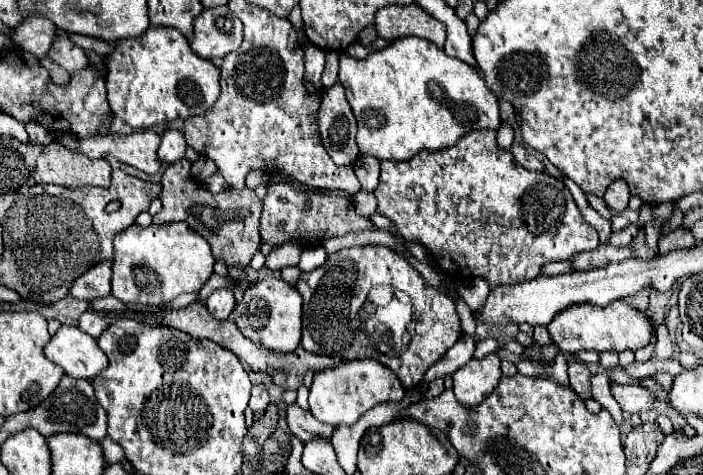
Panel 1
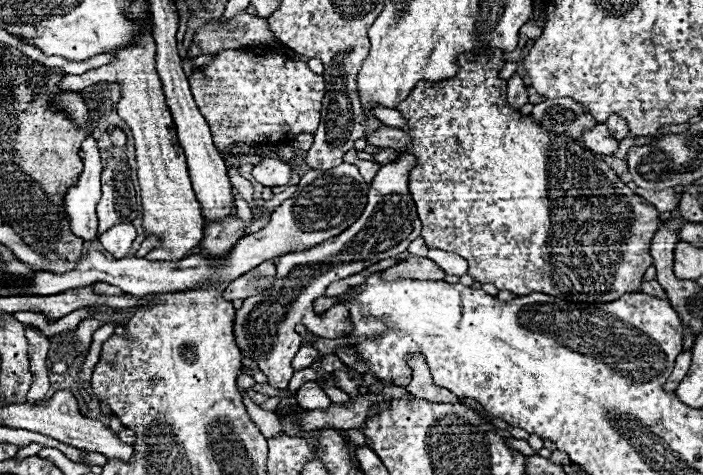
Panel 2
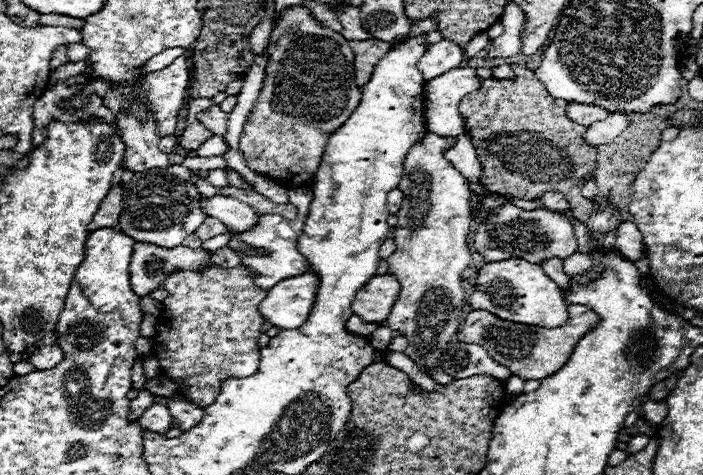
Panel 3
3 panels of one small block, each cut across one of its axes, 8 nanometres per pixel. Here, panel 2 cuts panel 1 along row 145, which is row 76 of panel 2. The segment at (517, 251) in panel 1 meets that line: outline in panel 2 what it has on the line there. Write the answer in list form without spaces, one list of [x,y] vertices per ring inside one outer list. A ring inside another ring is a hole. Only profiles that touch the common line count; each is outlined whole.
[[[488,52],[480,56],[462,54],[458,58],[458,64],[460,70],[454,78],[436,84],[418,82],[414,92],[404,102],[398,104],[398,110],[408,120],[406,132],[412,136],[410,154],[418,158],[418,166],[410,174],[410,194],[418,208],[418,218],[422,222],[420,236],[426,240],[426,246],[446,252],[456,252],[468,262],[468,276],[472,276],[480,284],[494,284],[498,290],[508,290],[514,296],[528,296],[530,292],[542,292],[558,298],[576,298],[576,302],[610,302],[610,300],[618,300],[618,296],[624,296],[626,292],[640,292],[642,276],[646,268],[652,266],[650,242],[658,232],[658,228],[662,226],[660,212],[650,202],[636,196],[624,182],[620,182],[616,172],[608,164],[596,160],[590,152],[586,152],[578,140],[550,134],[542,126],[532,122],[528,116],[520,118],[518,110],[506,104],[506,80],[498,78],[498,72],[504,64],[502,52]]]

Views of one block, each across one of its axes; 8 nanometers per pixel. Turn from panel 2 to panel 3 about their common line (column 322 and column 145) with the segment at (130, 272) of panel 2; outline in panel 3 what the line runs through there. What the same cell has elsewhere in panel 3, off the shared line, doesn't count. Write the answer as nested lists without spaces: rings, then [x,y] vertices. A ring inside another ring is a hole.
[[[182,164],[168,168],[150,168],[148,172],[134,172],[132,180],[122,186],[122,216],[120,228],[134,240],[144,240],[162,248],[174,248],[206,220],[200,208],[200,192],[190,178],[190,170]]]

